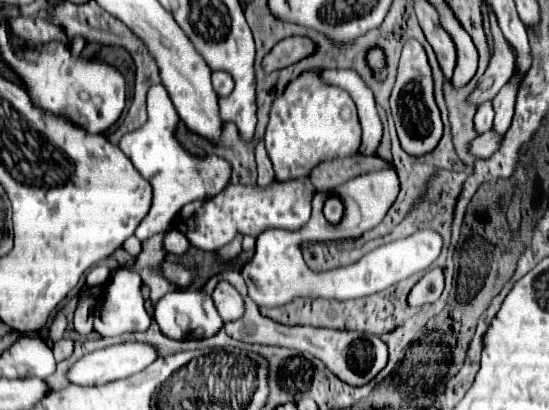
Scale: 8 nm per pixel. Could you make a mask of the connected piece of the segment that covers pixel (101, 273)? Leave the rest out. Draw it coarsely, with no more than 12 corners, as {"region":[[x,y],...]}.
{"region":[[98,264],[88,272],[86,282],[106,282],[110,268]]}

